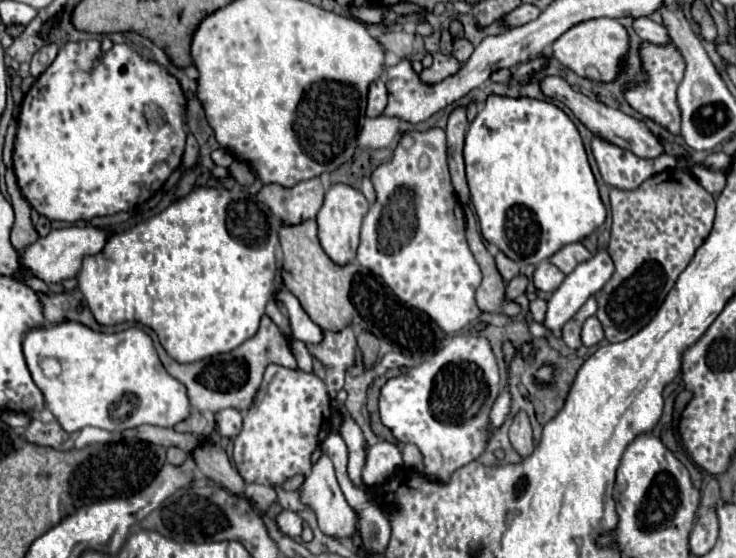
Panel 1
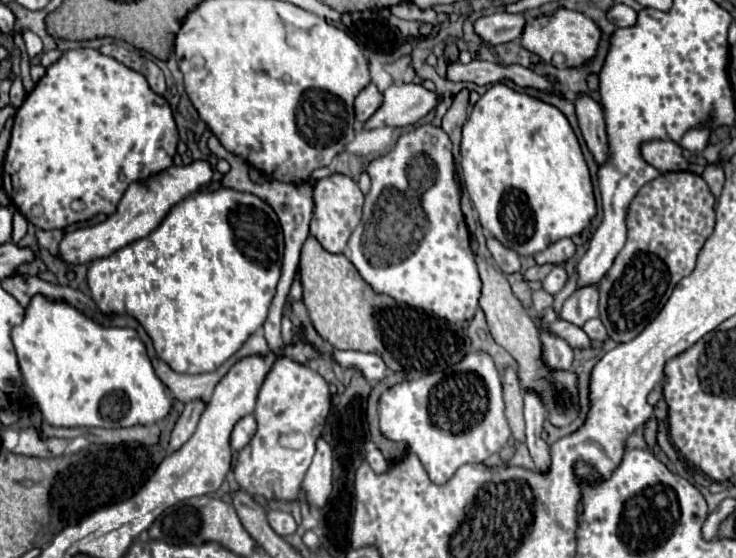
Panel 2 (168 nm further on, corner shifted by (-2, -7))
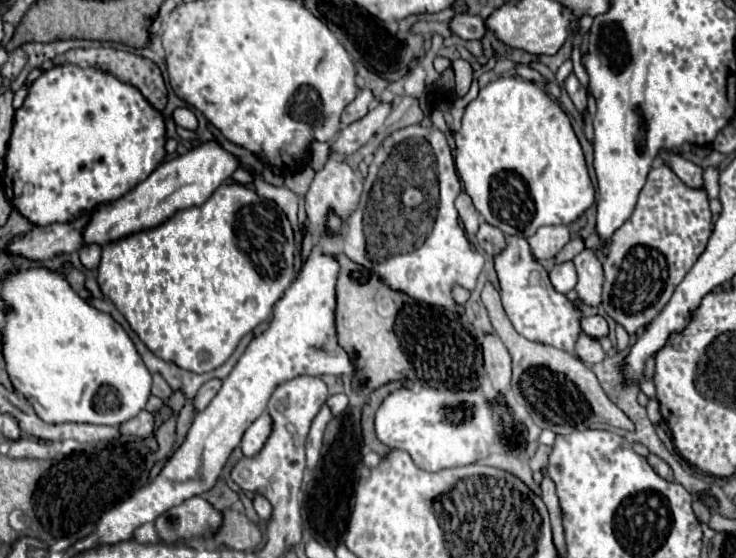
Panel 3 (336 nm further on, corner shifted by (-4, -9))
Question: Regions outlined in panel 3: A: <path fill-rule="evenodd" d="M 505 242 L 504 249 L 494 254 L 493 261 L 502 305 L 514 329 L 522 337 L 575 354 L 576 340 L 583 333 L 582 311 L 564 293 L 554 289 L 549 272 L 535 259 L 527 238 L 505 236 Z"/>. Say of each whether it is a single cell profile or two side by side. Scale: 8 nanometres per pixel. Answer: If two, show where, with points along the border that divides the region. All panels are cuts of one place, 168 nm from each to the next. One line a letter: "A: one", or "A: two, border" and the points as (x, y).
A: one

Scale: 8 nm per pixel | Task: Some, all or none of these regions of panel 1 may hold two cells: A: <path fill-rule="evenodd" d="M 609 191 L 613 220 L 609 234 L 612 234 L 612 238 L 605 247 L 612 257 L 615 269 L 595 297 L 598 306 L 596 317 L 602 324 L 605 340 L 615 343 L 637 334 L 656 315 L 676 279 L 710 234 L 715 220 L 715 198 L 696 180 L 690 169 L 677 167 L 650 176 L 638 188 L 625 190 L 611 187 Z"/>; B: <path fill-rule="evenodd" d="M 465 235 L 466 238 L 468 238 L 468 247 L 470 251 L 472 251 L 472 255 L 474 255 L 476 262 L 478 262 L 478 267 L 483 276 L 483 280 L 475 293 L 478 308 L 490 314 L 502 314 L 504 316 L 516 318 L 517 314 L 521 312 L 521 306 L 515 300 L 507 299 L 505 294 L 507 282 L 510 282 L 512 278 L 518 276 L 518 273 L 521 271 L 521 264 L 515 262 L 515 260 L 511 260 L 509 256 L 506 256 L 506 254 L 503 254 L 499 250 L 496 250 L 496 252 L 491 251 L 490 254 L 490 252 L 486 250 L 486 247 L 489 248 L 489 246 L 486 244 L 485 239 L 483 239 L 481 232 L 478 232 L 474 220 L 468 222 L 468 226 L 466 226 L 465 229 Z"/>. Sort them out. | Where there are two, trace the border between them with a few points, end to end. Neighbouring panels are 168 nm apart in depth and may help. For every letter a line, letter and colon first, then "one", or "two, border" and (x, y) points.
A: one
B: two, border (494, 252), (496, 269), (506, 283)

